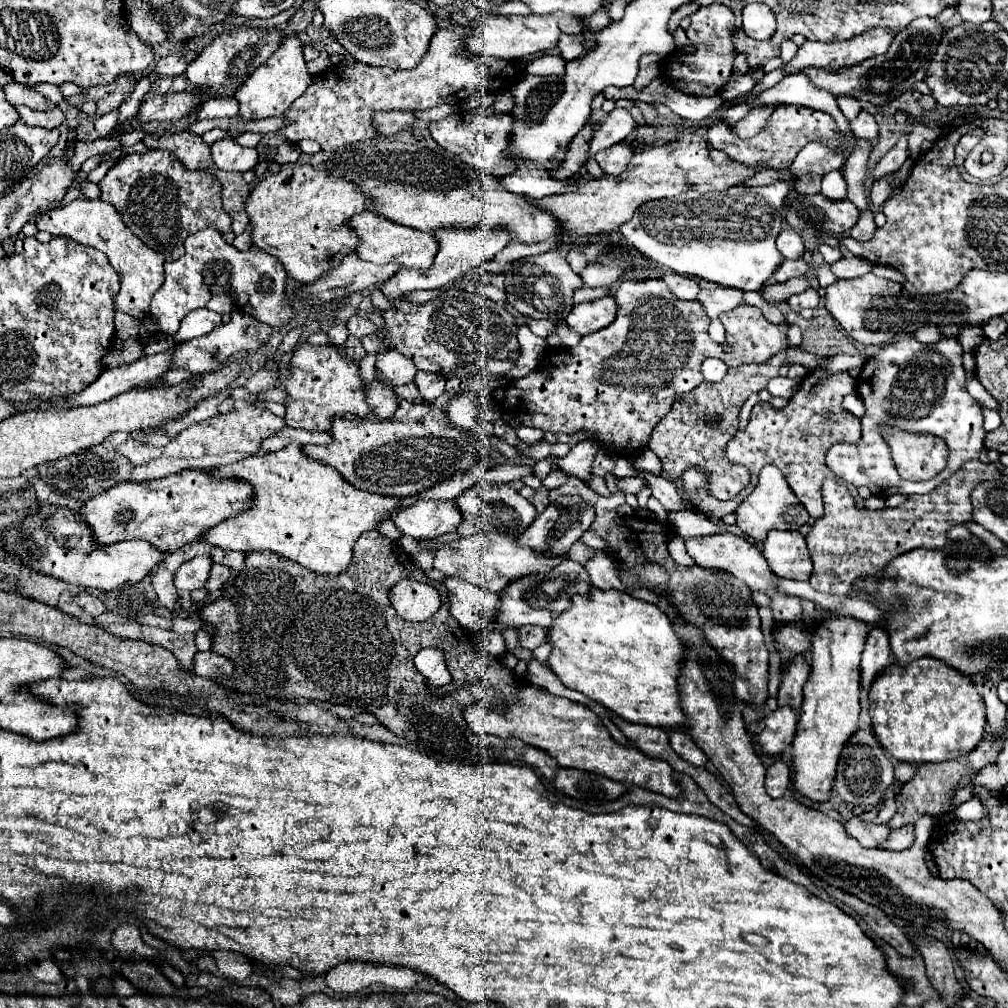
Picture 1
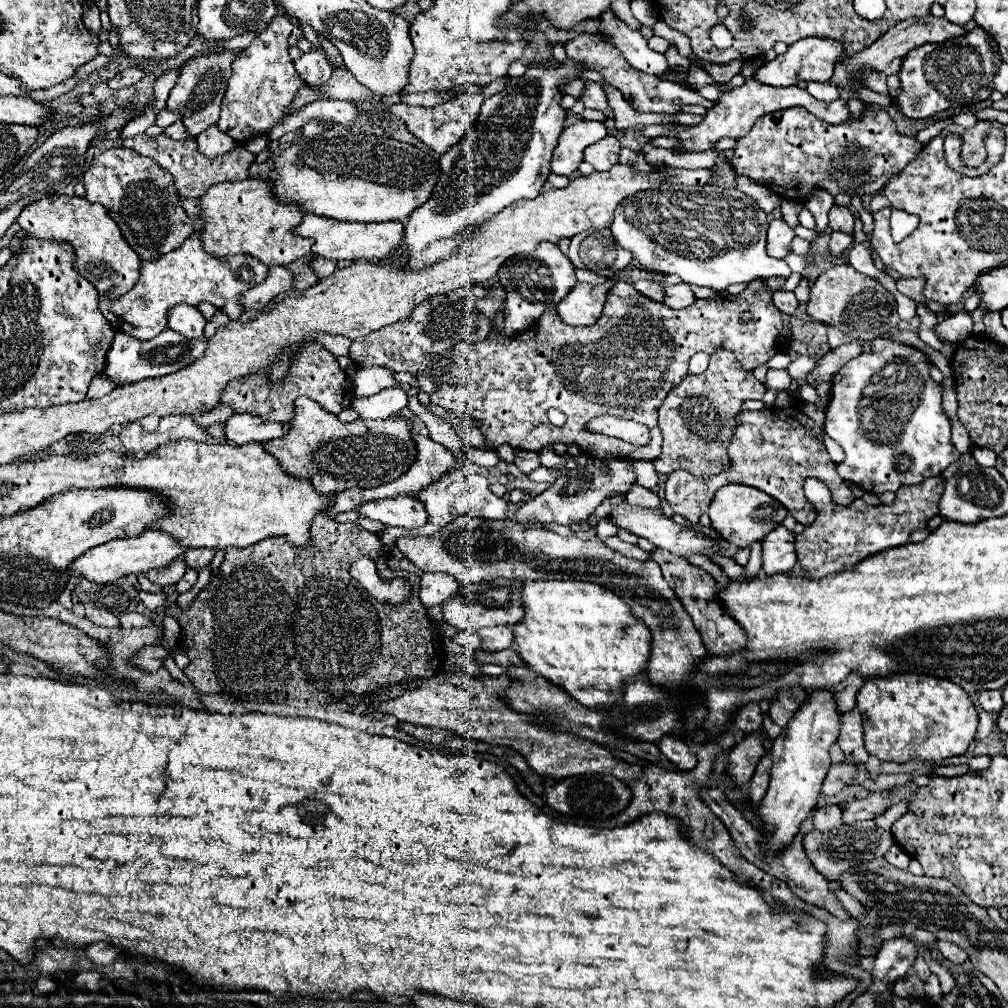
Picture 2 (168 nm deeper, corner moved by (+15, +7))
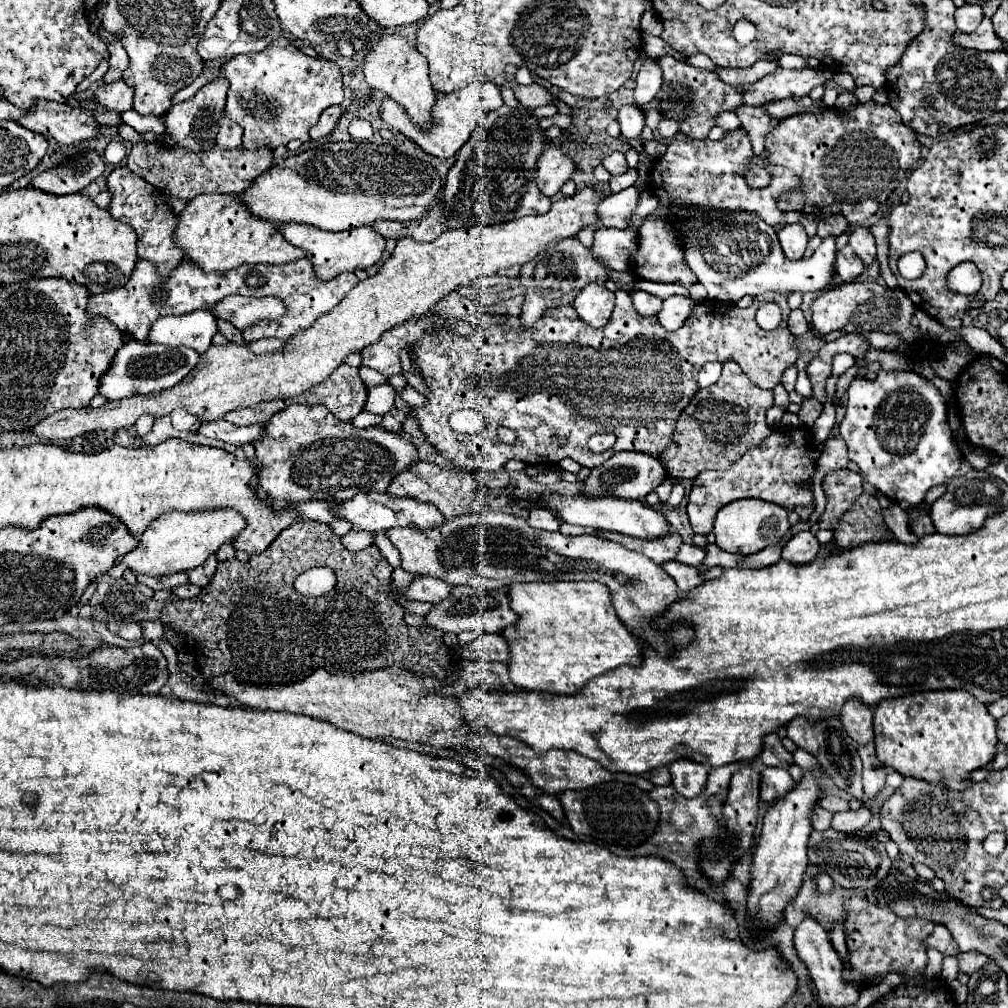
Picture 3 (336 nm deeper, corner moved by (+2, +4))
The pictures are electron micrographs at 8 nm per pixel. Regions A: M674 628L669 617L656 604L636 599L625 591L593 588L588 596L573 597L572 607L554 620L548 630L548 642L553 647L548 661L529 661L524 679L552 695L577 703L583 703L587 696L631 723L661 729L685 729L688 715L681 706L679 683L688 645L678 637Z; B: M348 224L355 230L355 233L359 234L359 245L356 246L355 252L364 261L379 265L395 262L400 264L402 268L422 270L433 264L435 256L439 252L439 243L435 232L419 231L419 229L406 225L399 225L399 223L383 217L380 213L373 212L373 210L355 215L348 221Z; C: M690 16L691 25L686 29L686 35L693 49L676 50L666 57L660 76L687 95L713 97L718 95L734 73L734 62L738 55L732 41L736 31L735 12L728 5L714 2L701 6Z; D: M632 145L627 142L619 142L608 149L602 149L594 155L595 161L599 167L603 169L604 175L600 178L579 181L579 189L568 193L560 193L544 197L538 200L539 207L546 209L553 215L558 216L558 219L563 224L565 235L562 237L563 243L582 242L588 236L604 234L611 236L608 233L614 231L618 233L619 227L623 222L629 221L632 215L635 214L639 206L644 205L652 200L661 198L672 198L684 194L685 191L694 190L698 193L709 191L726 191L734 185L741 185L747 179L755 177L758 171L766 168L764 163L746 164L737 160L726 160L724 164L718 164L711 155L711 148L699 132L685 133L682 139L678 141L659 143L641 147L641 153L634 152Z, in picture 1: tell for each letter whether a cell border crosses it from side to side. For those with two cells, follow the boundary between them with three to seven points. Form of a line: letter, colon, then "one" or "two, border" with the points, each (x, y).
A: two, border (547, 663), (552, 672), (566, 686), (579, 690), (586, 695)
B: one
C: one
D: two, border (633, 151), (630, 160), (618, 174), (605, 174)

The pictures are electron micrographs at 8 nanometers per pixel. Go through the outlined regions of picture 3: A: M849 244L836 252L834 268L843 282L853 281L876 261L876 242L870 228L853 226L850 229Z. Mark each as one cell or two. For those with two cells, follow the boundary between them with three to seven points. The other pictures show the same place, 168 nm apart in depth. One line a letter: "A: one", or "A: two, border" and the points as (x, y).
A: two, border (847, 244), (856, 254), (866, 265)

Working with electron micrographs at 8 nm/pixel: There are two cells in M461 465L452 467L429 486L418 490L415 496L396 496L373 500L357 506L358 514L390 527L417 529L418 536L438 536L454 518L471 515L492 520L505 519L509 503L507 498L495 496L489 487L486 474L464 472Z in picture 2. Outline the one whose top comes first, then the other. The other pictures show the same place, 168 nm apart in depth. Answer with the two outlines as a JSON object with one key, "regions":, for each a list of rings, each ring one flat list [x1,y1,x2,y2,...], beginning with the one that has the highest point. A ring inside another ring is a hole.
{"regions":[[[461,465,452,467,442,477,434,480,429,486,418,490,415,498,418,498,428,514,425,526,417,528,418,536,438,536,439,531,445,528,454,518,462,515,471,515,492,520,505,519,509,503,507,498,495,496,489,487,486,474,470,474,464,472]],[[396,496,373,500,357,506,358,514,390,527,417,529,425,526,428,514,414,496]]]}

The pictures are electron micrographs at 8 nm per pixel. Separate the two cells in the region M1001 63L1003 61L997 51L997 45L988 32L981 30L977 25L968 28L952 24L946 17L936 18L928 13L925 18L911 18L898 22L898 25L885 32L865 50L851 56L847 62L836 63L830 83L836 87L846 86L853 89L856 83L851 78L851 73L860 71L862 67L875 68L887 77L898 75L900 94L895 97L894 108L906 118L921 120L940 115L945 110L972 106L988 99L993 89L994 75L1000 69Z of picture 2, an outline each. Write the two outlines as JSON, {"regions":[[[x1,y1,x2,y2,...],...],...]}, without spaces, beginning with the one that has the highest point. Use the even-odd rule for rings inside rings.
{"regions":[[[928,16,925,18,911,18,898,22,898,25,885,32,881,38,878,38,876,42,873,42,871,46,865,48,861,52,851,56,847,62,836,63,831,76,830,83,836,87,847,87,853,89,856,85,851,73,860,71,862,67,875,68,880,72,883,72,885,76,897,75,900,70,902,60,917,46,923,46,923,44,942,44,943,42,952,41,966,36,968,33,968,27,952,24,946,17]],[[977,25,968,28,966,36,942,44,927,43,906,54,900,70,900,94,894,108,914,120,940,115,945,110,963,108,988,99,994,75,1003,63,991,35]]]}

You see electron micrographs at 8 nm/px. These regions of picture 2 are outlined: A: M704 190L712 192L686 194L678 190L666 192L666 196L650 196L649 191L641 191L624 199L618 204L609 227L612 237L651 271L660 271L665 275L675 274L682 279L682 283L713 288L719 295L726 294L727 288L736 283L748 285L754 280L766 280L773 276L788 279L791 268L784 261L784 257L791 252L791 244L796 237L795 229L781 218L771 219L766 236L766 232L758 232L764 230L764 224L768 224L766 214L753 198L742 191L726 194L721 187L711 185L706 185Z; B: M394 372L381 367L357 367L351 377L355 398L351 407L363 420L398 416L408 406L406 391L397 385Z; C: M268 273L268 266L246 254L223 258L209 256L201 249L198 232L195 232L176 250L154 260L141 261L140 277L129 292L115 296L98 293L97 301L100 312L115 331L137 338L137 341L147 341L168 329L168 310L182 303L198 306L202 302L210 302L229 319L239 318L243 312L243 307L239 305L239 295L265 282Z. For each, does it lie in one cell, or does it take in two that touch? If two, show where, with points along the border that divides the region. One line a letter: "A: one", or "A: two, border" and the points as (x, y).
A: two, border (767, 236), (766, 252), (771, 257), (783, 259)
B: two, border (397, 385), (386, 387), (368, 397), (355, 397)
C: one

